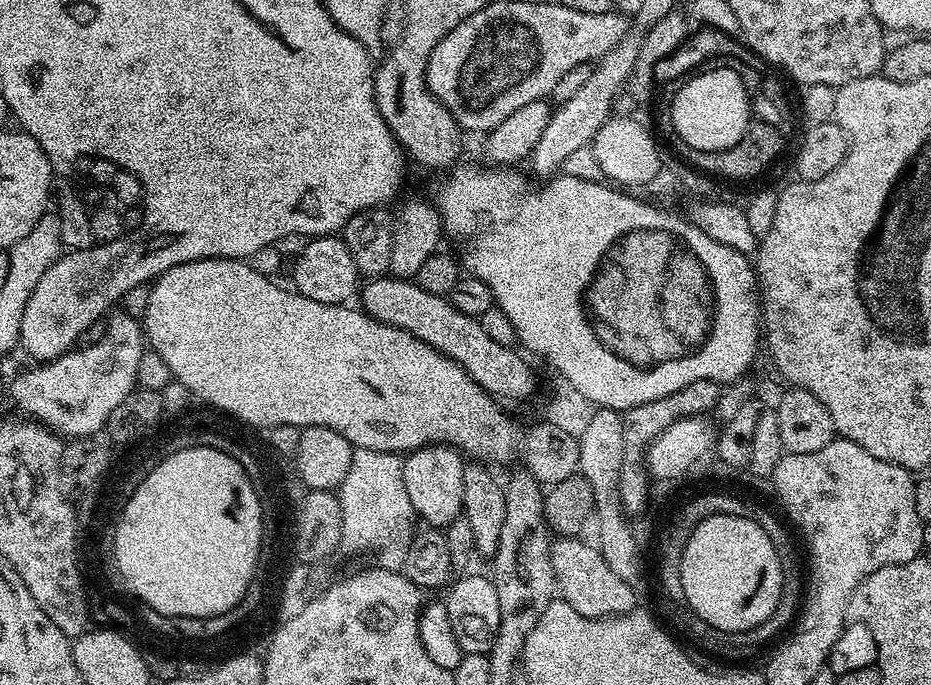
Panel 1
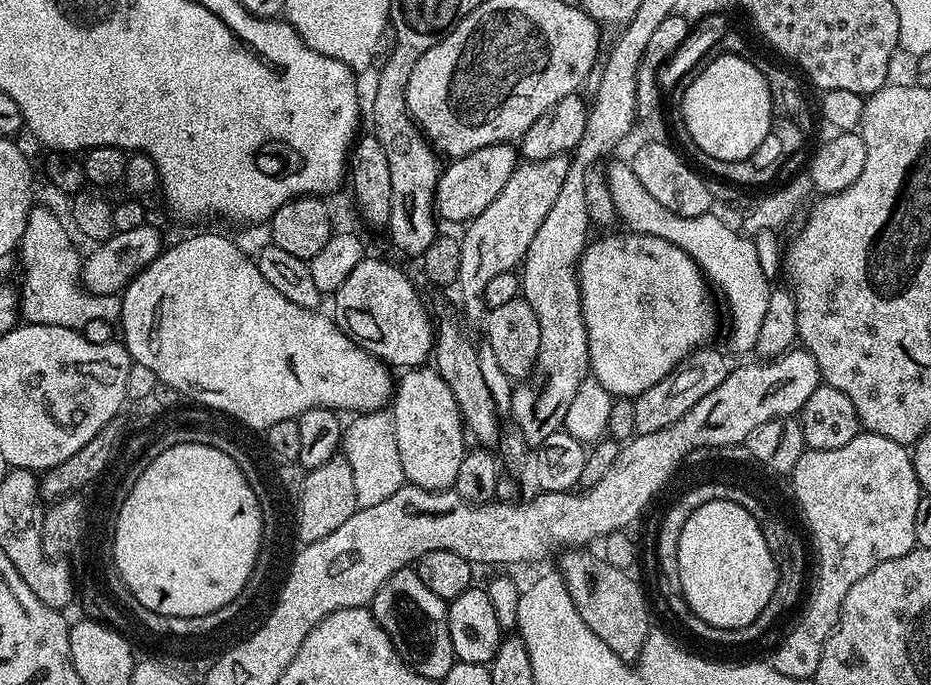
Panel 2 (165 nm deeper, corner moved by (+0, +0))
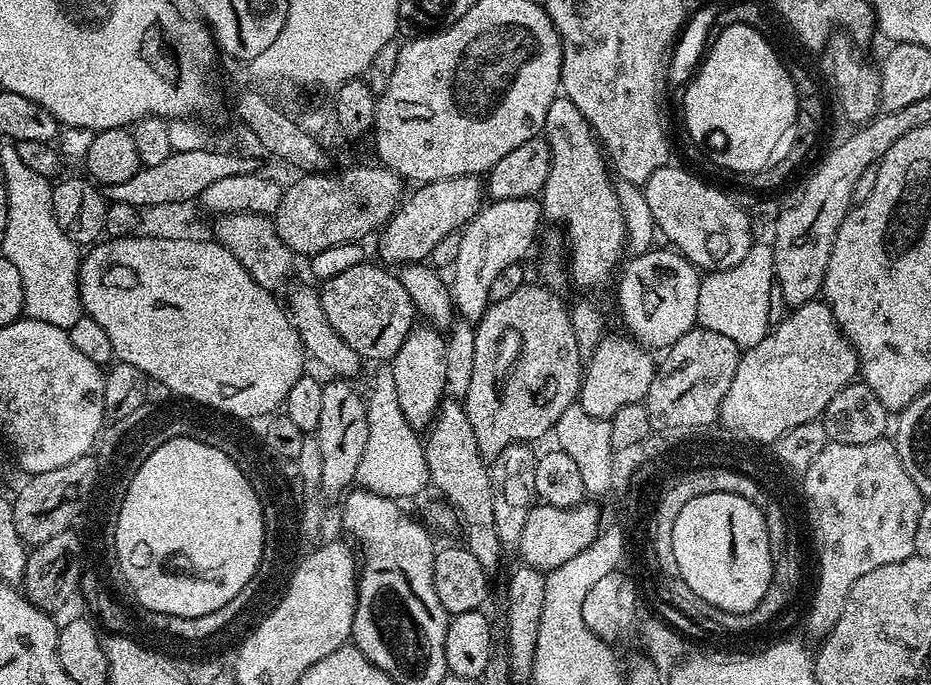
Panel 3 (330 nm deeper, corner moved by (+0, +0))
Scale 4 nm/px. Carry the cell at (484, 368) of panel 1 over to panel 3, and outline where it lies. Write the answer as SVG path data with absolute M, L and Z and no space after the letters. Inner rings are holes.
M365 262L335 275L321 283L319 294L322 310L338 336L361 359L386 362L396 356L409 330L414 327L416 311L399 277L387 267L377 265Z

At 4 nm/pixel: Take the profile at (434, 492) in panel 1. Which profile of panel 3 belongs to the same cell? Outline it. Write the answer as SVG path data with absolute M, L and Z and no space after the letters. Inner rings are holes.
M414 326L409 330L408 337L402 342L396 356L390 360L390 366L394 370L394 386L398 386L398 402L402 405L402 414L406 414L406 422L417 430L424 430L435 420L441 404L446 399L446 354L445 354L445 333L439 328L431 326Z

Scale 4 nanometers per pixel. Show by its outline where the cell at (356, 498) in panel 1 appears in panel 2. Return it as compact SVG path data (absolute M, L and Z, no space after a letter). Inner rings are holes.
M387 411L361 412L351 417L344 429L342 454L350 462L354 473L354 494L357 508L378 506L390 494L404 487L404 471L398 458L398 438L394 438L394 422Z

